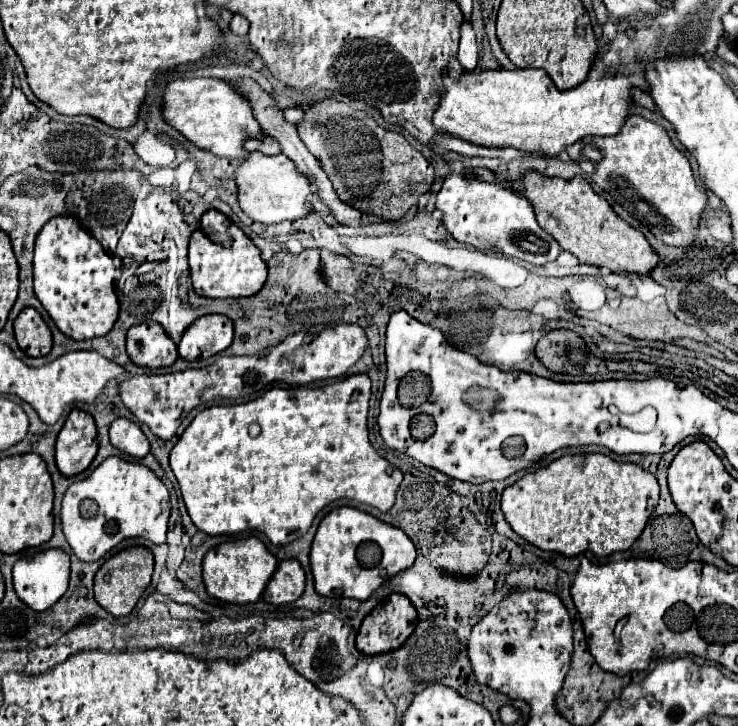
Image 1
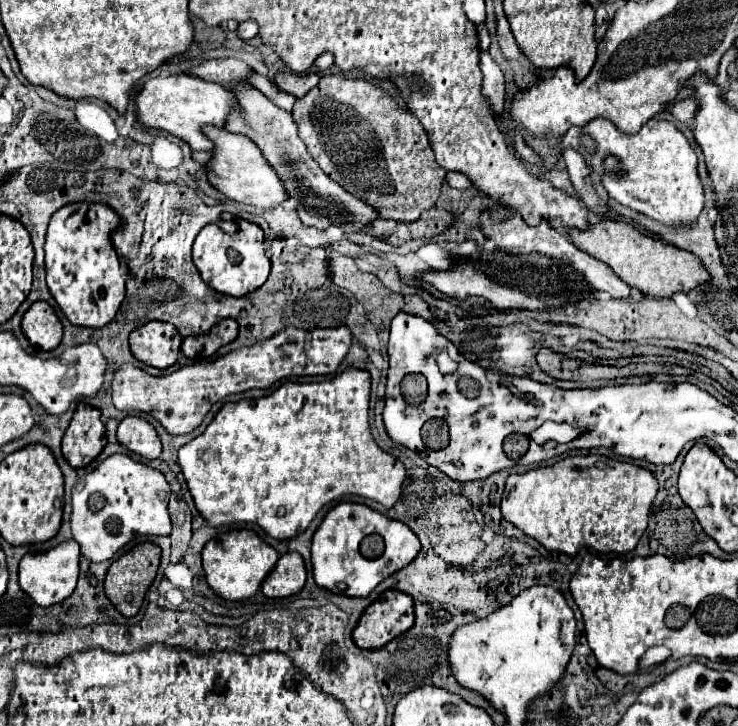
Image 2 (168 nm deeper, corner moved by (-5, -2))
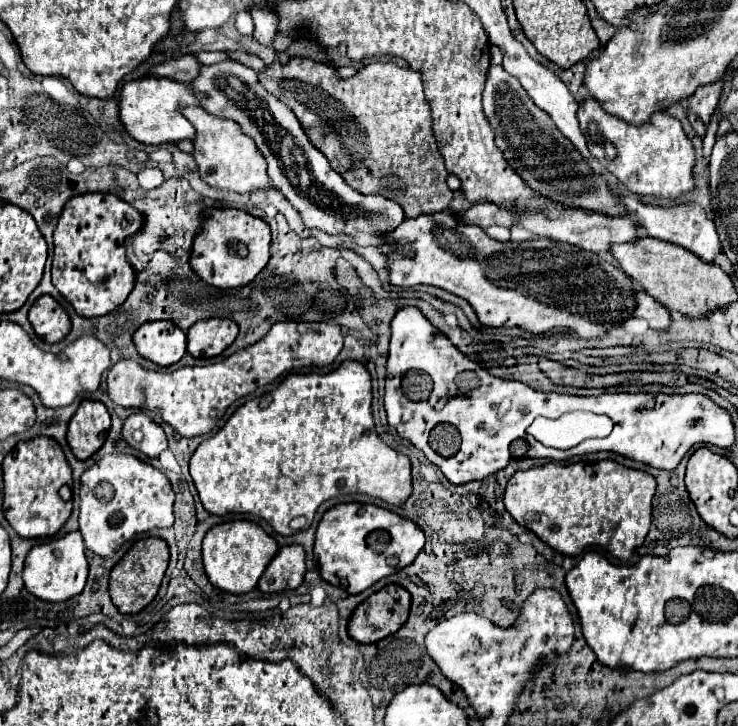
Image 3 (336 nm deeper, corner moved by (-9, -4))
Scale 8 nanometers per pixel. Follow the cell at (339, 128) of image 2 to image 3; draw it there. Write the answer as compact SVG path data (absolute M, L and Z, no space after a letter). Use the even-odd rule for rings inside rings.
M293 56L287 64L273 62L265 66L257 76L261 86L295 112L301 120L301 128L305 128L305 134L313 140L313 146L327 156L333 170L339 172L351 188L361 194L379 194L401 204L407 218L443 212L449 206L453 192L445 182L447 170L433 134L431 108L429 102L423 100L421 72L415 72L409 66L401 68L395 62L369 62L355 76L337 78L333 66Z

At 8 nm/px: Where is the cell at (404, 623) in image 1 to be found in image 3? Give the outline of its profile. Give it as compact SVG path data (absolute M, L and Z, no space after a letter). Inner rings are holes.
M389 584L363 600L351 614L349 636L361 644L379 642L397 632L409 616L411 596L403 586Z

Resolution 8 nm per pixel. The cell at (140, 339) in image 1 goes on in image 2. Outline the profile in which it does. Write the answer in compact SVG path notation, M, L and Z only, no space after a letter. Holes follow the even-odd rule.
M147 322L129 336L131 352L139 362L155 368L169 368L177 362L181 352L181 334L173 324Z

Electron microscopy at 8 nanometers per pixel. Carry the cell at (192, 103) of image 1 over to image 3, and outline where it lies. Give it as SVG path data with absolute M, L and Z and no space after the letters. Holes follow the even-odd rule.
M145 76L139 80L129 80L123 84L119 94L119 120L127 134L141 144L163 144L175 140L193 140L195 132L191 122L179 114L179 106L187 104L201 104L191 90L191 84L179 84L169 78L155 78Z

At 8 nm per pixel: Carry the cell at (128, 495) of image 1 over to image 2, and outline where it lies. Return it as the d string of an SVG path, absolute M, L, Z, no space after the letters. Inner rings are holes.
M125 454L105 458L73 488L71 532L89 562L105 562L119 548L137 536L169 536L171 520L167 512L169 482L159 470L153 470Z

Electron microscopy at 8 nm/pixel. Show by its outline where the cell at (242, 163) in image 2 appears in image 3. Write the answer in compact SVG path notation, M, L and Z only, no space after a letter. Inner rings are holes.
M201 106L181 108L185 118L193 124L197 136L193 138L193 158L199 168L199 176L213 188L233 190L233 192L251 192L259 188L267 188L267 164L253 140L241 132L241 128L229 120L221 120L219 116L207 114Z

